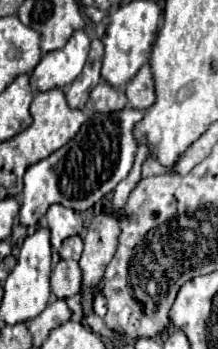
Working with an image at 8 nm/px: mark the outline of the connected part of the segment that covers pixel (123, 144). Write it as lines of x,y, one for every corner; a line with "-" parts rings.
124,107
112,113
86,113
86,121
64,147
54,151
50,157
30,165
24,175
24,191
20,205
20,223
26,227
34,227
50,205
60,203
74,211
86,211
96,201
100,201
106,193
114,191
114,187
124,181
132,169
134,155
138,143
132,135
132,127
138,119
142,119
144,111

